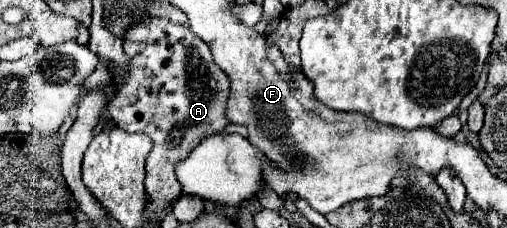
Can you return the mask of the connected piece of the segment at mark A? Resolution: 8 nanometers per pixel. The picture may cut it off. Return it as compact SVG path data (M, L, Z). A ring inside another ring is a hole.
M149 18L143 24L133 26L129 34L125 34L125 52L131 58L129 66L129 82L117 88L115 98L109 102L107 110L111 120L125 132L143 132L153 140L153 150L146 160L145 190L153 202L169 204L181 196L181 184L175 178L175 164L185 160L189 152L207 136L221 134L227 120L227 100L229 100L229 78L225 78L223 70L213 62L209 46L195 36L189 28L173 24L163 18Z

